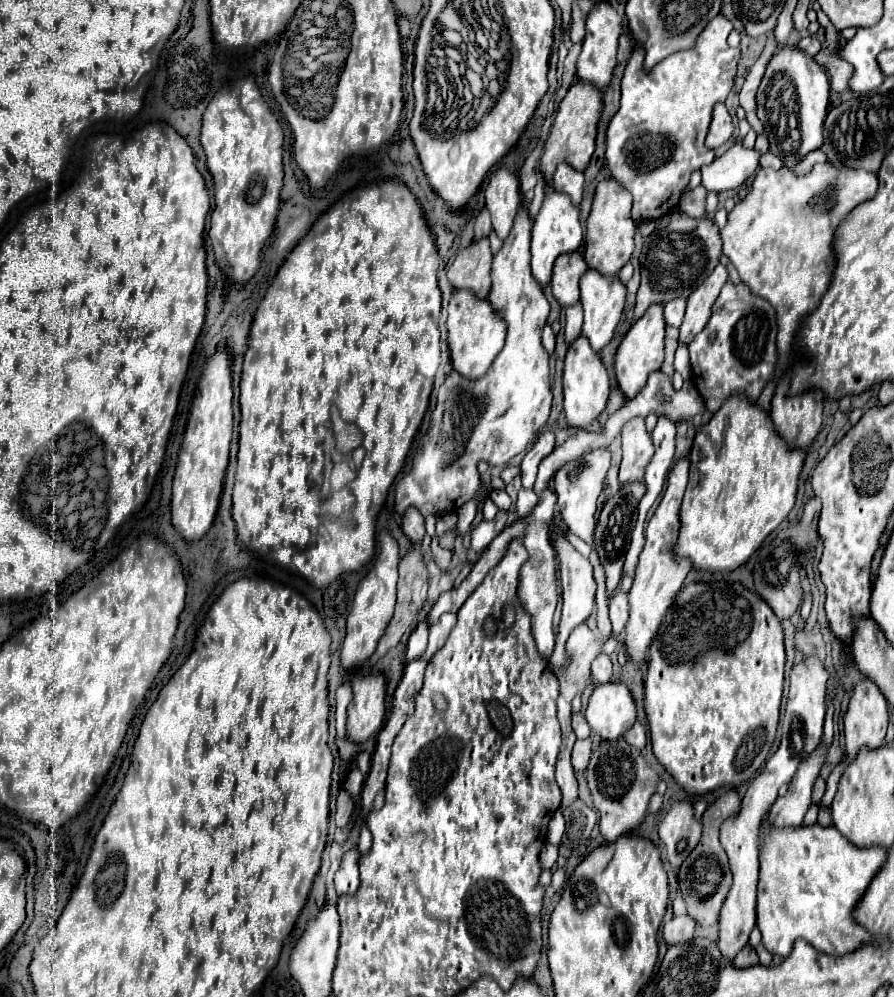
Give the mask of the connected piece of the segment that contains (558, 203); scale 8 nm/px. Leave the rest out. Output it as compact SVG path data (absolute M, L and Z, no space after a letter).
M560 192L546 194L542 200L542 206L540 206L540 212L534 218L534 226L532 226L532 244L530 244L532 276L542 286L546 286L552 276L554 260L560 254L568 254L568 252L578 250L580 244L582 244L582 226L580 226L578 208L570 202L570 198L566 194L560 194Z

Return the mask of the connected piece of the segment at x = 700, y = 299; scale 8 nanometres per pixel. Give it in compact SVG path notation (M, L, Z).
M718 264L714 272L706 278L706 282L702 282L702 286L698 286L688 296L686 316L680 326L680 342L690 342L700 330L704 330L710 318L710 310L720 294L720 288L726 284L726 280L728 280L728 270L722 264Z

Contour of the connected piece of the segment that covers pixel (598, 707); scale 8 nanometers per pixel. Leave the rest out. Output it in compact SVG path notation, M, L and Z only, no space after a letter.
M608 682L594 688L584 714L590 730L600 740L618 740L636 722L636 708L630 690L622 682Z

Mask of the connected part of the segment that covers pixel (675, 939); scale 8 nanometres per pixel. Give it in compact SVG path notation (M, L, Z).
M680 916L680 918L672 918L670 922L666 922L664 926L664 942L666 946L676 946L676 944L686 944L690 942L694 936L694 920L690 916Z

